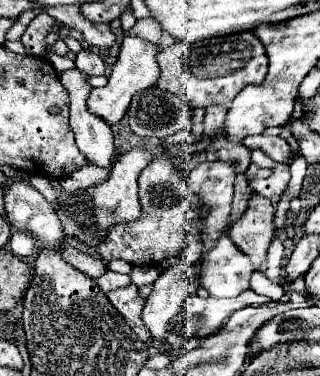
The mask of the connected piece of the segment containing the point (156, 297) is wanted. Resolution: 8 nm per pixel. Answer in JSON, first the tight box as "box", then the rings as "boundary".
{"box":[142,258,200,342],"boundary":[[[182,258],[176,266],[168,268],[168,270],[162,270],[162,274],[158,276],[158,280],[154,282],[152,294],[146,298],[146,306],[144,306],[144,312],[142,312],[142,320],[148,326],[148,330],[152,332],[152,338],[154,340],[166,342],[166,330],[168,330],[170,320],[180,312],[182,302],[188,296],[194,296],[196,294],[196,290],[200,286],[200,282],[198,282],[198,276],[200,276],[198,264],[200,264],[200,260],[194,264],[194,270],[188,270],[188,262]]]}

